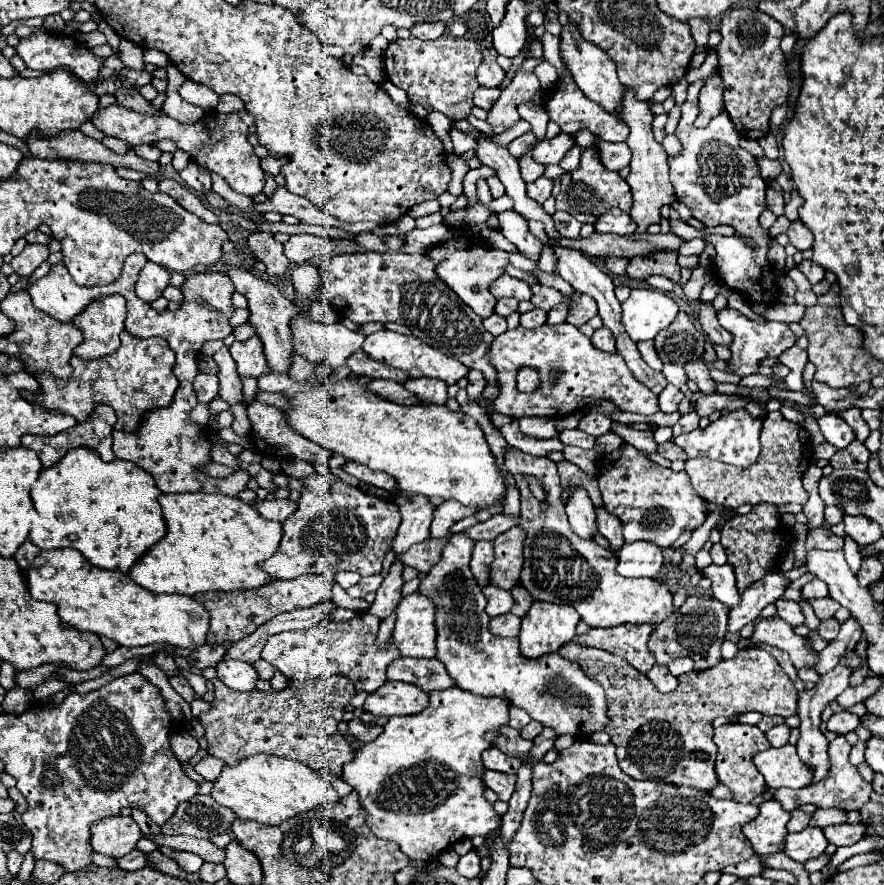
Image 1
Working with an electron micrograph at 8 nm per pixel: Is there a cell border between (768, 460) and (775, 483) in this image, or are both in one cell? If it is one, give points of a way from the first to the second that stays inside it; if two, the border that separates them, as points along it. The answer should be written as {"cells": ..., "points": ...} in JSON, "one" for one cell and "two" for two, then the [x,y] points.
{"cells":"one","points":[[770,468],[779,481]]}

